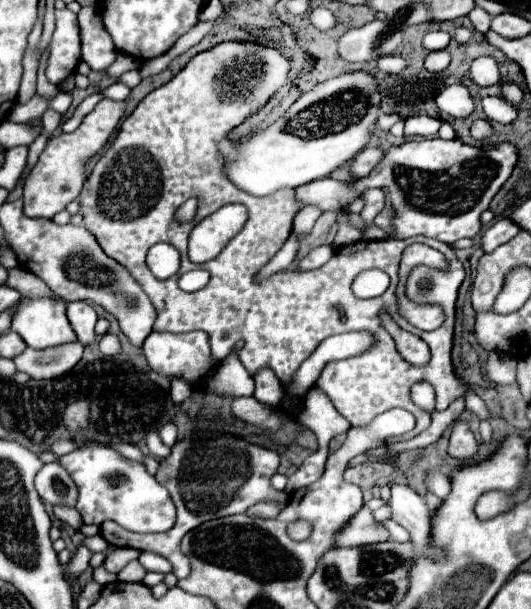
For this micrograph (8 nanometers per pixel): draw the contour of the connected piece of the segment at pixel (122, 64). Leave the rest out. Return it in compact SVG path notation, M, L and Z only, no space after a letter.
M118 54L116 62L108 68L108 76L114 76L114 78L120 78L126 70L132 70L132 68L140 68L140 62L134 58L134 56L126 56L126 54Z

